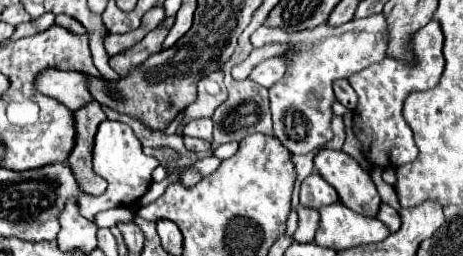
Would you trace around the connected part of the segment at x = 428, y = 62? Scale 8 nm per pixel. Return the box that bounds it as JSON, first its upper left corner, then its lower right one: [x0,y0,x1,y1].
[348,19,445,169]

